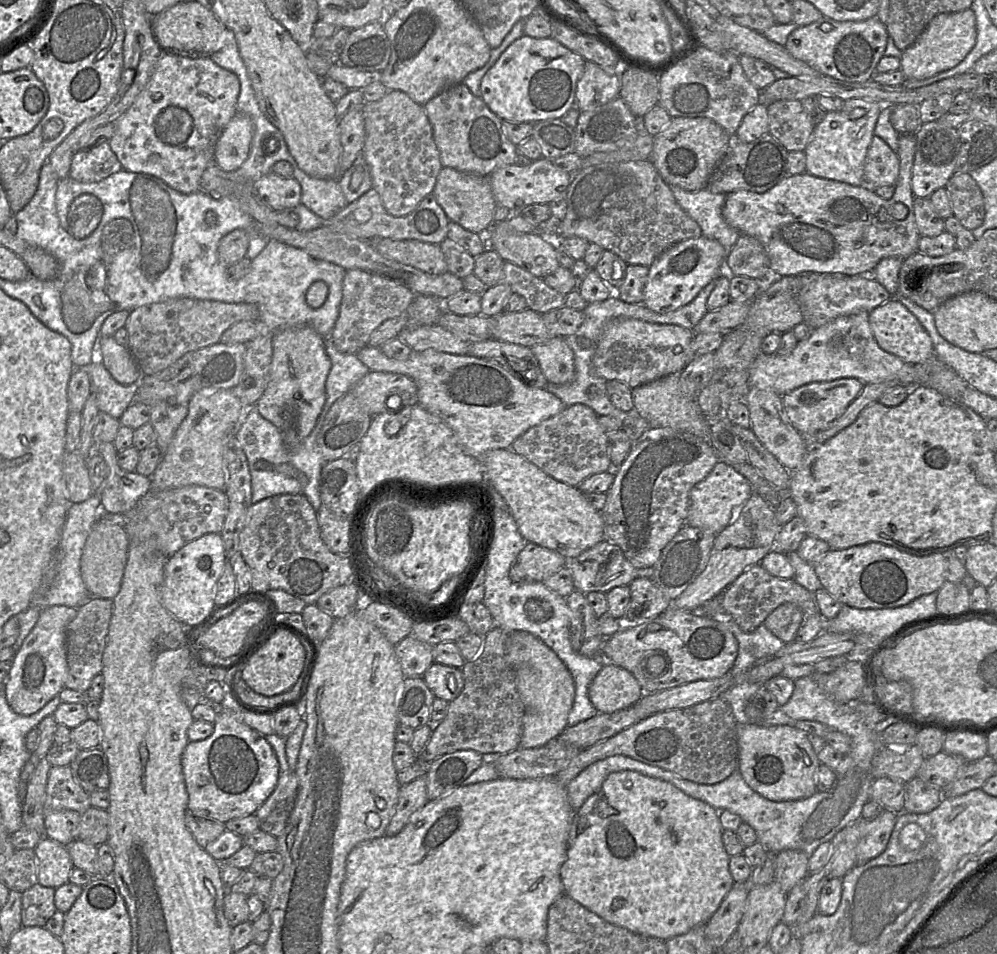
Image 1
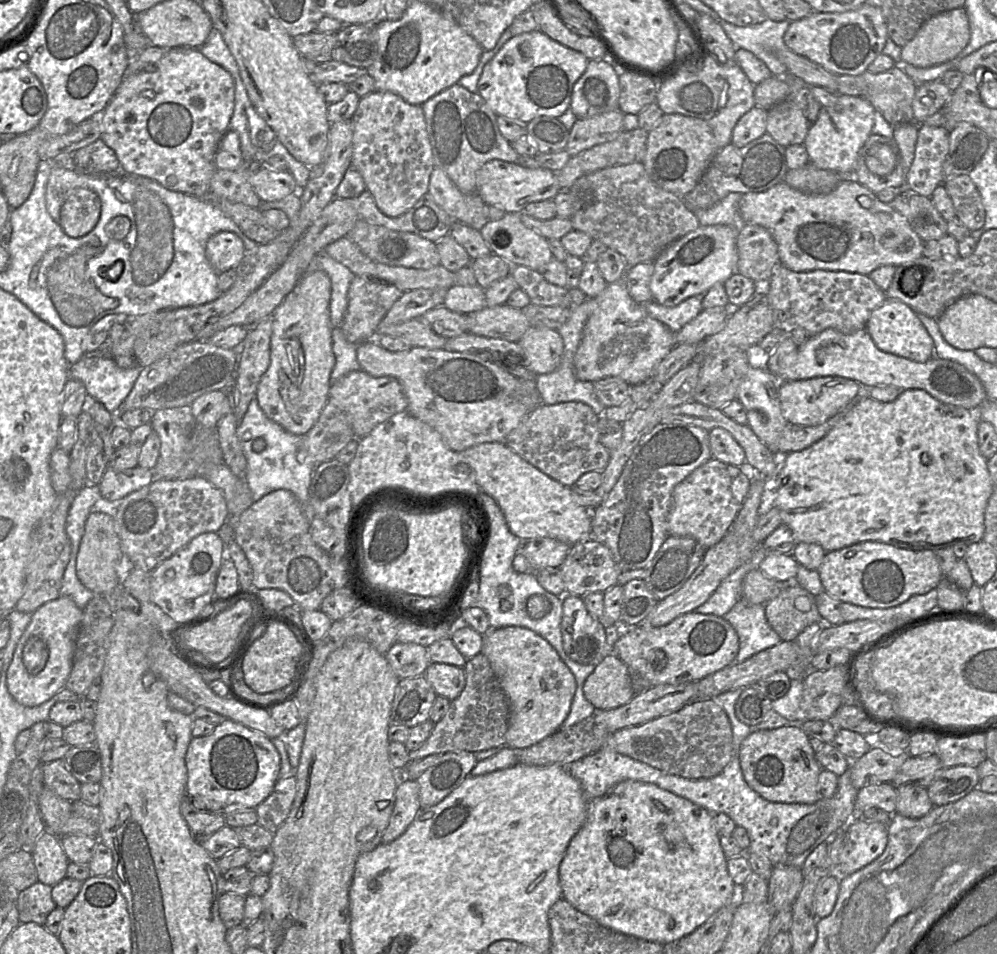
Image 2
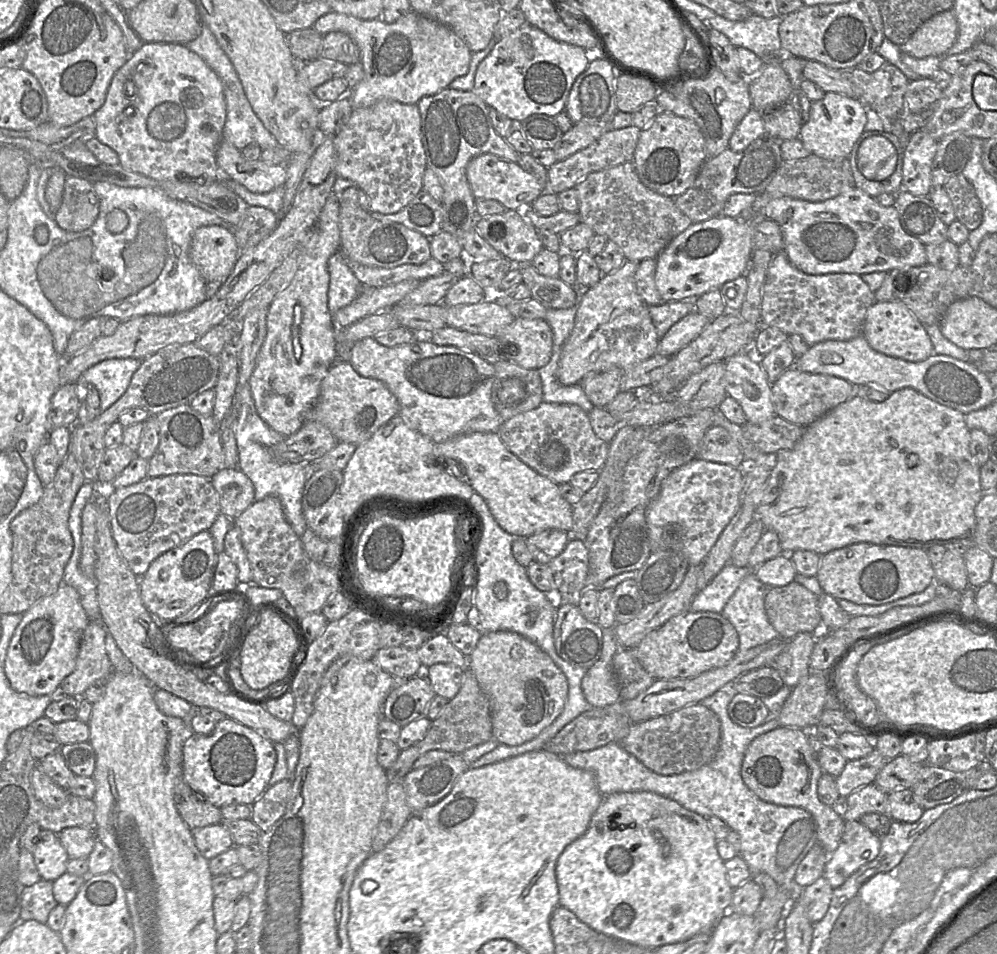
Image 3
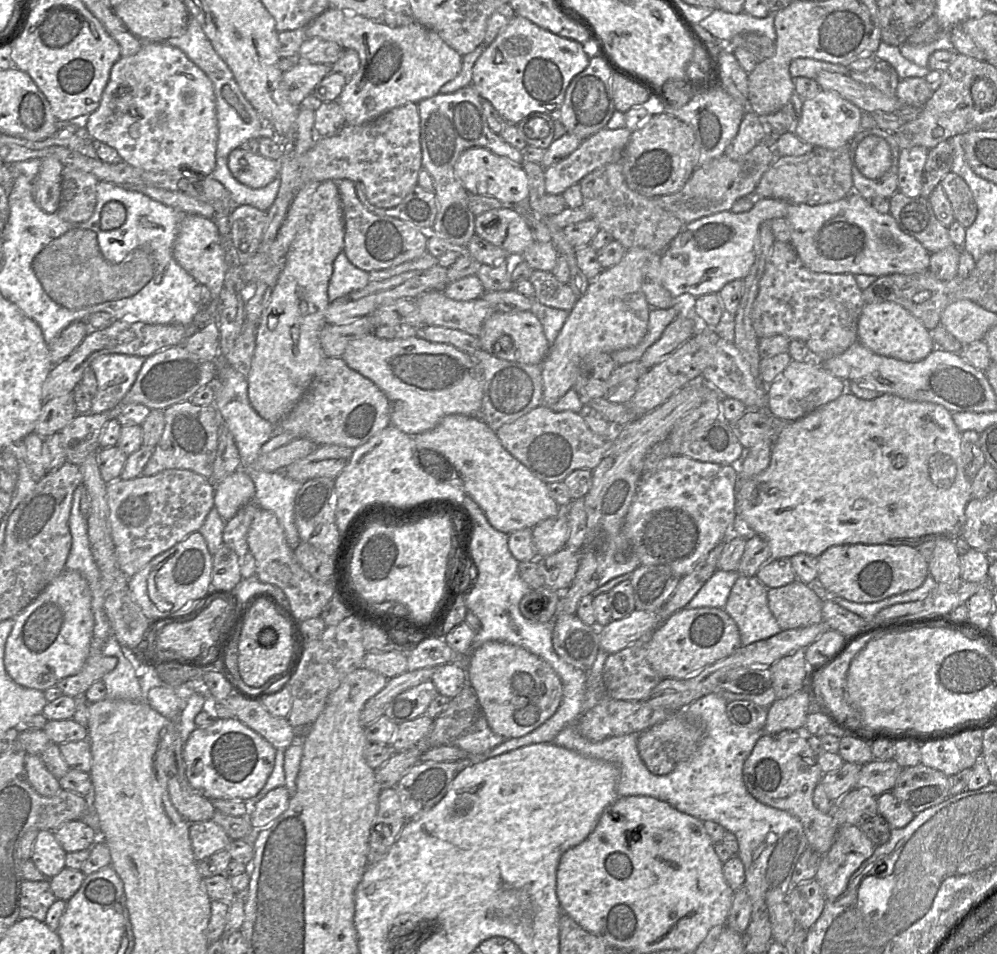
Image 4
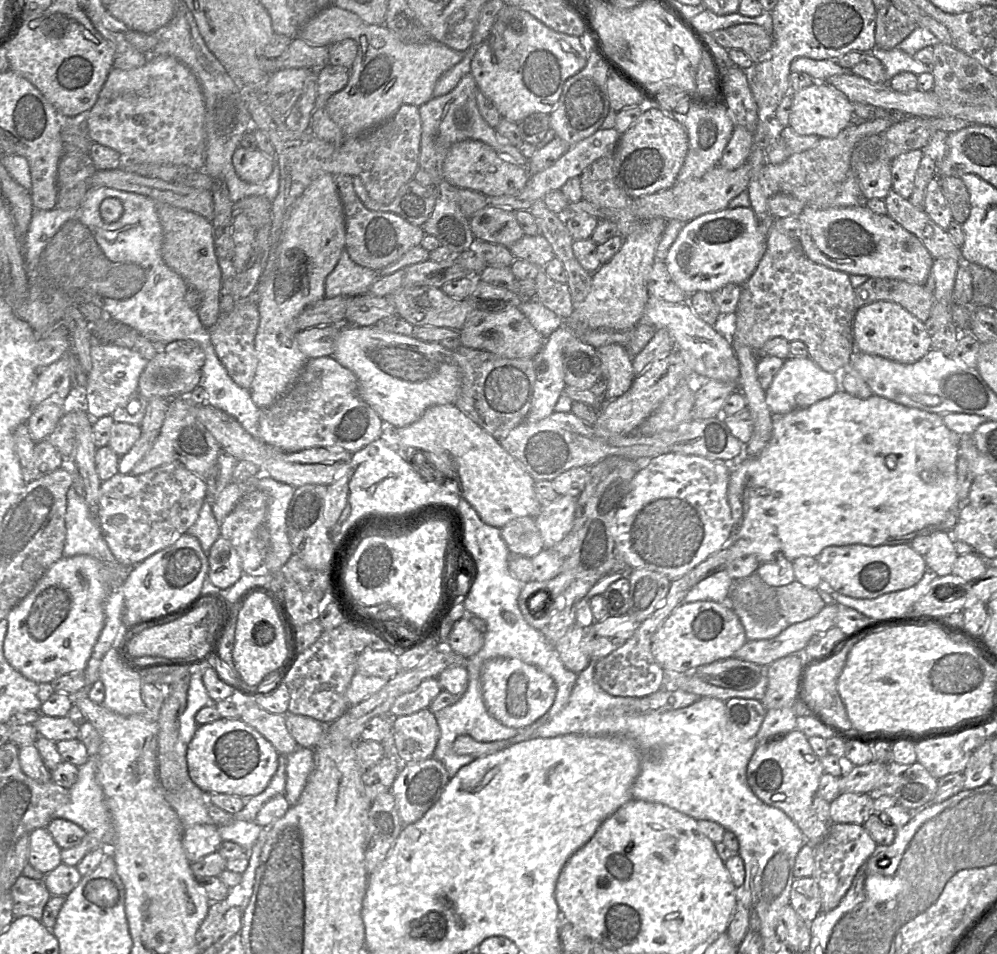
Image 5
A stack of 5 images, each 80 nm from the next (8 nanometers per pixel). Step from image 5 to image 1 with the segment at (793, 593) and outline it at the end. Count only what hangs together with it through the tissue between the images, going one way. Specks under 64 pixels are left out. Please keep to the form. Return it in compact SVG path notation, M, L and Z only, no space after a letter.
M784 603L773 610L765 619L764 625L784 643L795 641L796 633L803 621L799 607Z

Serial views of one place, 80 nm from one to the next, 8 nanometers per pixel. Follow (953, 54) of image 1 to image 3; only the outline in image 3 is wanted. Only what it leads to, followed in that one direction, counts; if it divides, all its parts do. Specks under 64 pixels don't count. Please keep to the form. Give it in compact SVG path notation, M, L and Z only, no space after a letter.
M952 9L938 13L922 23L912 36L899 46L902 53L915 58L944 56L958 35L958 23Z

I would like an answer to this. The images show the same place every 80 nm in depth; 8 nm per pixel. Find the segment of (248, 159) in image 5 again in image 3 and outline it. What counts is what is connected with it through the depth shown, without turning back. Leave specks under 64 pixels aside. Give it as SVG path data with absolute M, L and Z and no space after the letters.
M221 140L217 148L216 165L219 171L253 193L266 193L284 186L287 176L283 165L269 164L262 159L249 161L237 147L226 140Z

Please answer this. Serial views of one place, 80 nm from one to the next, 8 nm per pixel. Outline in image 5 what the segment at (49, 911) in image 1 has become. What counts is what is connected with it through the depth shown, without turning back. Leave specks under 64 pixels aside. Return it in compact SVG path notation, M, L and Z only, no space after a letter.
M20 875L12 886L12 898L14 919L31 916L40 921L51 894L43 879Z

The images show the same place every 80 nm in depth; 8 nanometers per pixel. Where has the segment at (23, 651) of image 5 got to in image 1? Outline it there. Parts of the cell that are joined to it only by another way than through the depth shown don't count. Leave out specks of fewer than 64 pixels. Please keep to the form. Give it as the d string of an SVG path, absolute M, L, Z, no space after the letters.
M62 605L41 609L35 626L16 652L3 685L7 702L15 713L22 716L35 714L65 688L68 670L66 631L76 615L76 608Z

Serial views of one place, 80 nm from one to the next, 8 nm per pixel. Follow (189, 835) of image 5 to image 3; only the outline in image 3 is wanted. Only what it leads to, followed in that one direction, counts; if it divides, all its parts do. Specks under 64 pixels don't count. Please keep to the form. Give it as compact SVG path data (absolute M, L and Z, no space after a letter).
M221 823L191 829L191 831L196 847L207 860L234 846L229 830Z

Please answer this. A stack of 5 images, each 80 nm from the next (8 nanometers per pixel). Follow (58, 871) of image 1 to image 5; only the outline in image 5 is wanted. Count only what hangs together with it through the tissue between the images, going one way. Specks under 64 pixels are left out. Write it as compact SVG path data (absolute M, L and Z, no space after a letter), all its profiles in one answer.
M46 827L29 833L28 862L45 875L62 863L61 848Z

